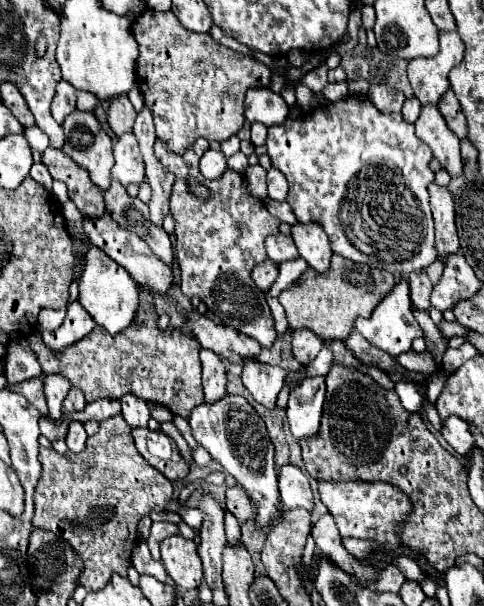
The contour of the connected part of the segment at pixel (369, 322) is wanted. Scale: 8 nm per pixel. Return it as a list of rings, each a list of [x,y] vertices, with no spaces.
[[[402,277],[400,283],[396,283],[396,289],[392,289],[392,291],[376,305],[376,311],[372,311],[372,315],[370,315],[368,319],[358,317],[358,319],[354,321],[354,329],[360,331],[370,345],[374,345],[374,347],[386,351],[386,353],[392,355],[392,357],[398,357],[400,353],[408,353],[412,341],[414,341],[418,335],[424,335],[424,333],[420,331],[420,325],[418,325],[418,321],[416,321],[414,315],[412,315],[412,301],[410,301],[410,289],[408,289],[406,277]]]

